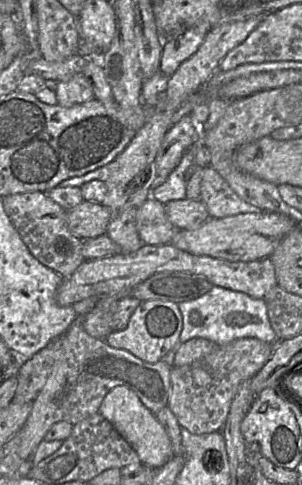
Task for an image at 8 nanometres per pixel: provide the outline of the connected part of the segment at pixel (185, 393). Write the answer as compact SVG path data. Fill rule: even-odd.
M247 337L218 345L213 352L184 366L172 366L168 407L179 425L201 435L221 431L240 384L251 379L269 360L273 345Z

